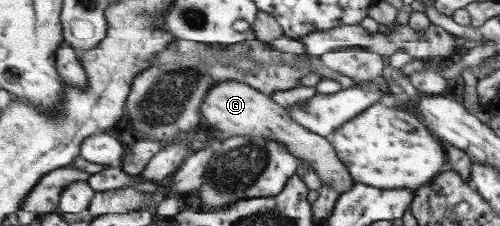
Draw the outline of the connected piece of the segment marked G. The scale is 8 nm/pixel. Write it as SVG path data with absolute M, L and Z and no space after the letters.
M221 81L206 94L206 102L201 109L202 117L211 130L228 137L259 136L266 141L283 142L295 156L299 157L299 161L307 160L312 163L312 167L317 171L324 185L337 189L341 195L353 188L355 181L331 143L330 137L323 137L307 129L306 126L299 125L290 117L287 109L246 82Z

